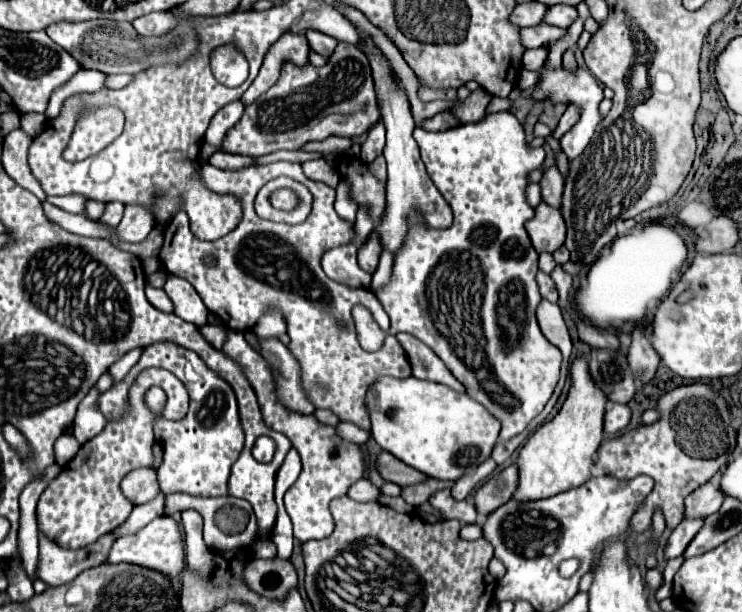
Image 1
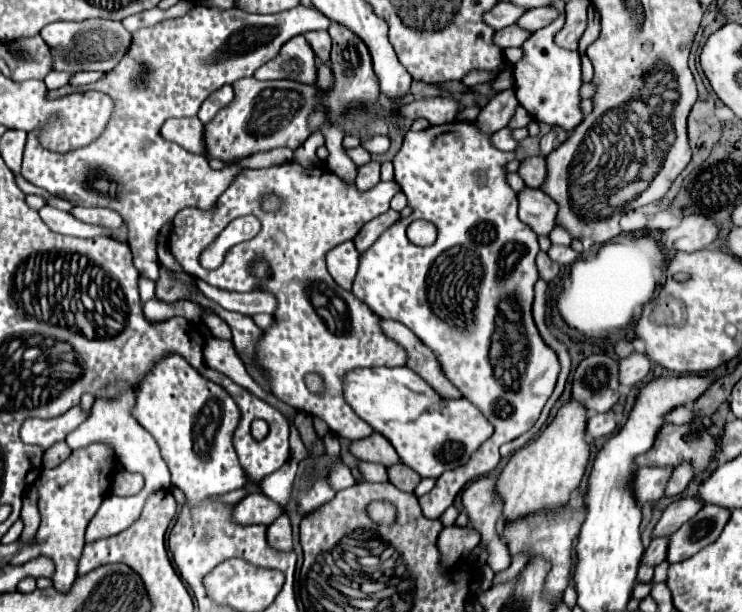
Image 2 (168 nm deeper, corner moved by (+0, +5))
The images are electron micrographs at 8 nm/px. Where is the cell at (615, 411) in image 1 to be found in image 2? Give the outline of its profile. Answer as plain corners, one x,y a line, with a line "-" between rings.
614,411
608,413
592,413
588,417
586,423
586,435
588,437
604,437
610,435
616,429
616,421
614,421

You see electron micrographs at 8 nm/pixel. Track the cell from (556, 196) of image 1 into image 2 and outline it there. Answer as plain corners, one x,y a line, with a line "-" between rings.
526,157
520,161
518,175
524,179
528,187
540,187
546,177
546,161
544,157

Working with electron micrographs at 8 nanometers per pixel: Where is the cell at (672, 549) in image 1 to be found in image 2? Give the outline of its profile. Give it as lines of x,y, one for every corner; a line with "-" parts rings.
668,537
652,539
652,543
648,545
648,549
642,555
642,565
656,567
658,563
662,563
666,559
666,547
668,547

